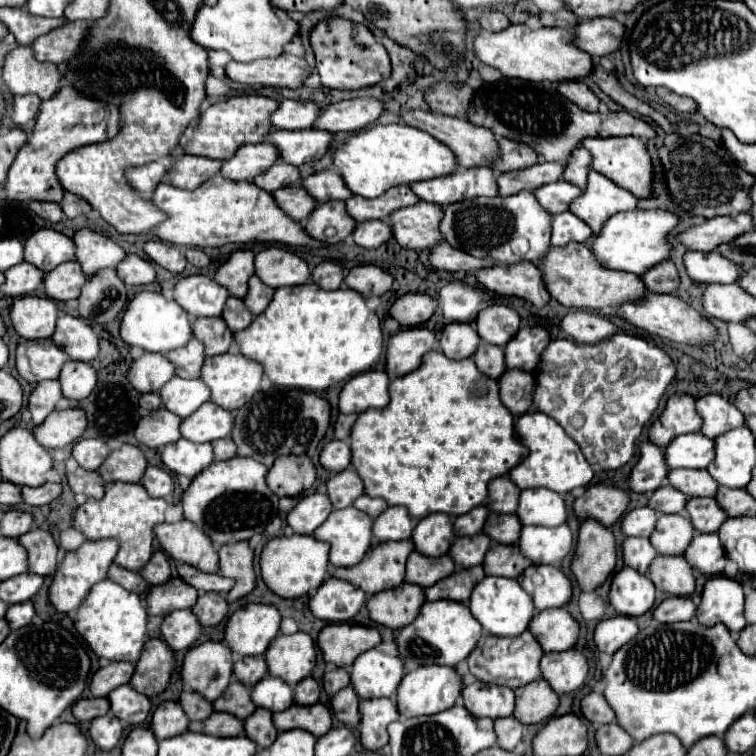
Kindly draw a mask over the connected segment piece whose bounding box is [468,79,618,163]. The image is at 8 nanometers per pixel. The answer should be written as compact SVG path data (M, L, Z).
M504 79L500 83L486 83L474 95L474 103L472 103L468 121L490 129L498 139L508 137L514 141L528 143L538 153L540 161L560 161L560 163L566 163L570 153L576 147L580 147L580 143L586 137L610 137L610 131L614 131L618 125L612 111L610 113L586 113L586 111L578 109L572 101L566 103L566 97L562 97L556 89L542 87L542 85L524 81L524 79Z

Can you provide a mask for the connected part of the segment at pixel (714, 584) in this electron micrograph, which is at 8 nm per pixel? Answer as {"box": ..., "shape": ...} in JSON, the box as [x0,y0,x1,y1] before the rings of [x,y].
{"box":[696,575,746,631],"shape":[[[724,575],[708,579],[702,589],[696,619],[704,625],[724,623],[730,631],[742,631],[746,627],[742,585],[734,579],[726,579]]]}

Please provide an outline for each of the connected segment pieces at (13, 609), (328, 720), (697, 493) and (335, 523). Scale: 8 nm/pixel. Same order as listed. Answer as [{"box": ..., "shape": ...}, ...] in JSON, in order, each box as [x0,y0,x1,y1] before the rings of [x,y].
[{"box":[6,601,34,629],"shape":[[[28,601],[18,603],[18,605],[10,605],[6,611],[6,621],[8,621],[10,629],[20,629],[20,627],[28,625],[32,617],[34,617],[34,607]]]},{"box":[272,703,332,737],"shape":[[[316,703],[316,705],[292,705],[290,711],[280,711],[272,715],[274,727],[278,731],[288,731],[288,729],[304,729],[310,731],[314,737],[326,735],[332,727],[332,715],[326,705]]]},{"box":[666,469,718,497],"shape":[[[670,469],[666,479],[688,497],[714,497],[714,491],[718,489],[718,483],[710,479],[706,469]]]},{"box":[314,507,372,567],"shape":[[[356,507],[334,509],[314,531],[314,537],[330,545],[328,559],[336,567],[352,567],[372,545],[372,519]]]}]

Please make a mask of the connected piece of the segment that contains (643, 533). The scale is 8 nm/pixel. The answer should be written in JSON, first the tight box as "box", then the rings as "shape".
{"box":[622,507,658,537],"shape":[[[638,507],[628,511],[622,517],[622,531],[624,535],[634,535],[634,537],[650,537],[650,533],[654,531],[658,521],[658,513],[650,507]]]}

